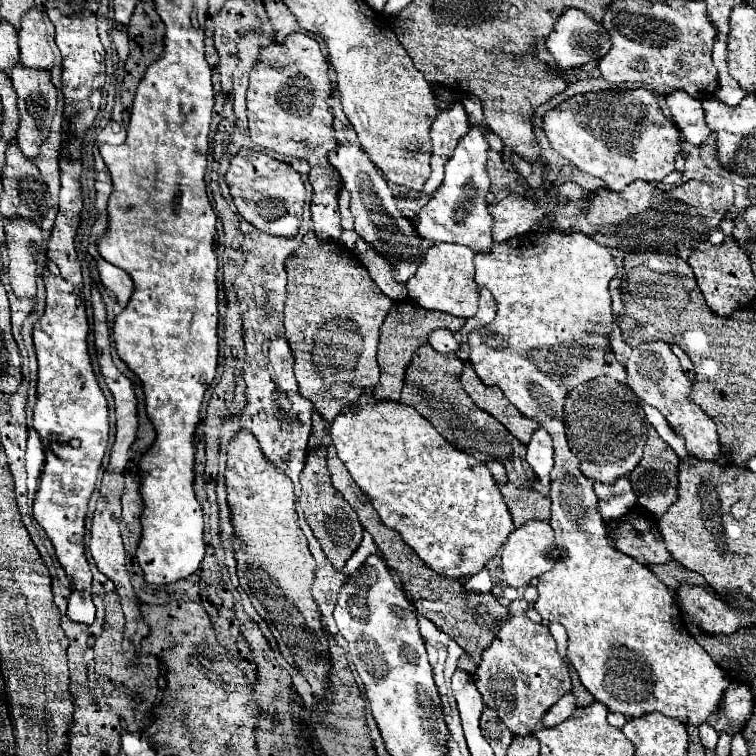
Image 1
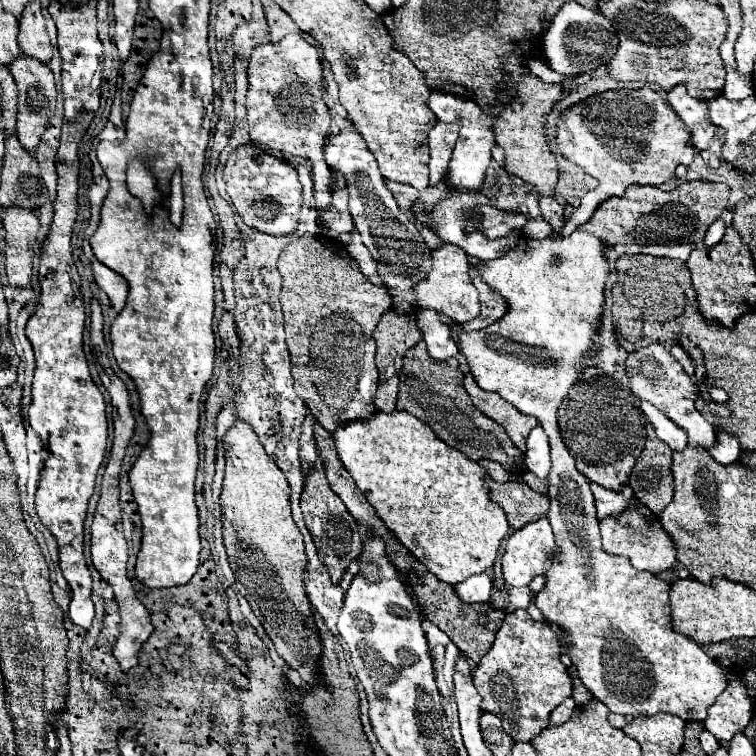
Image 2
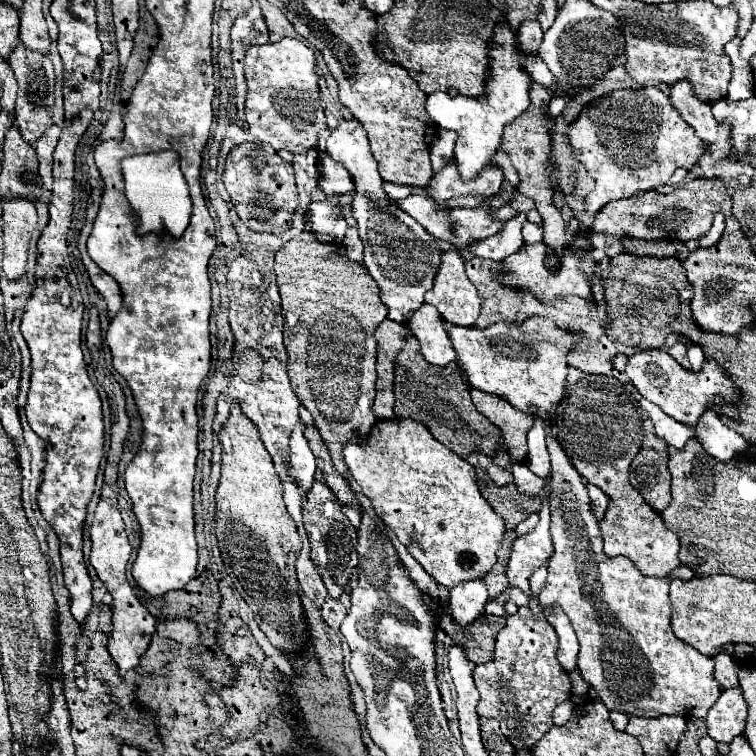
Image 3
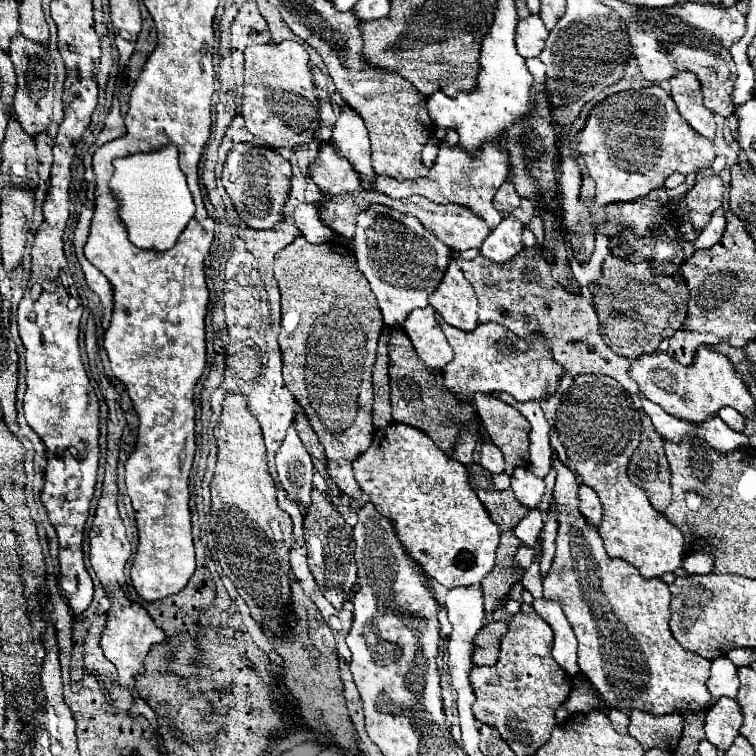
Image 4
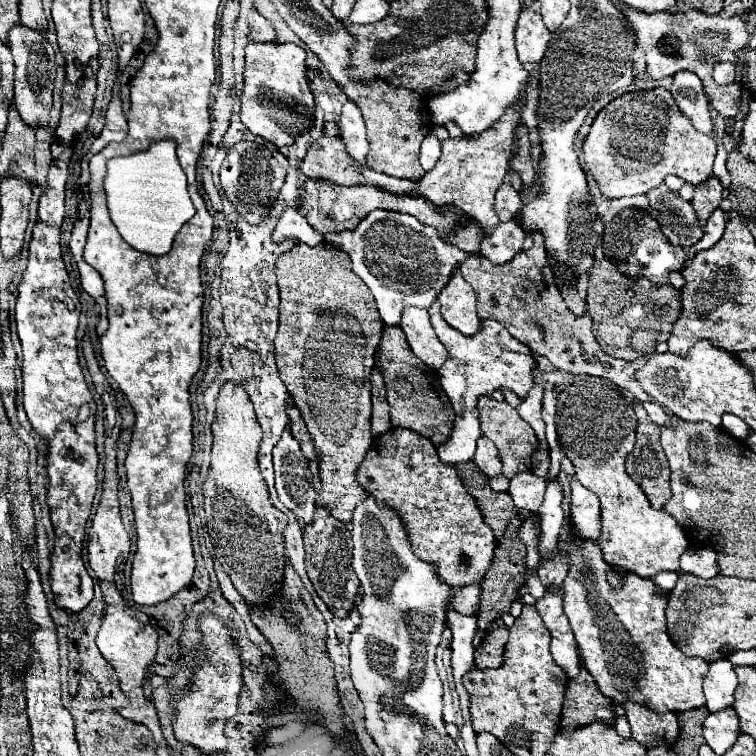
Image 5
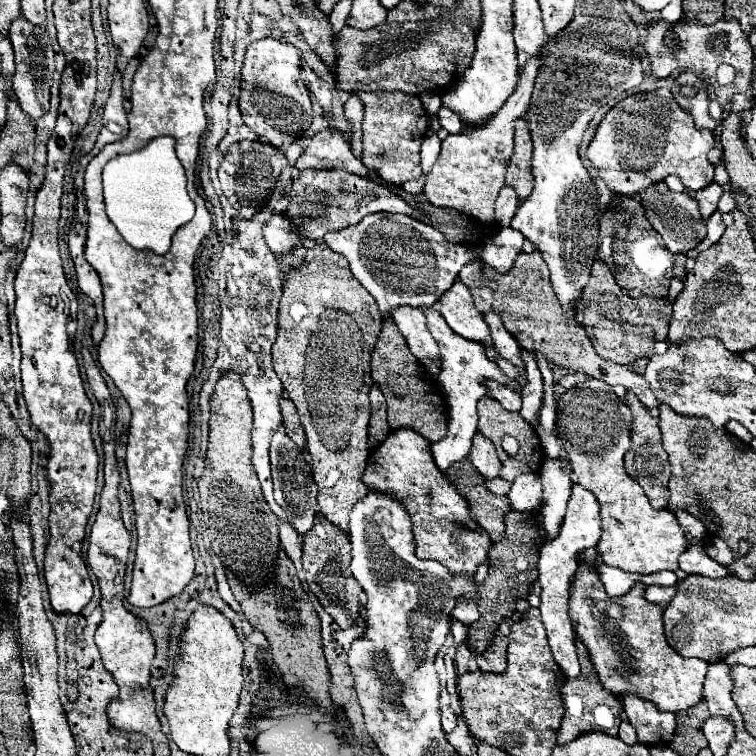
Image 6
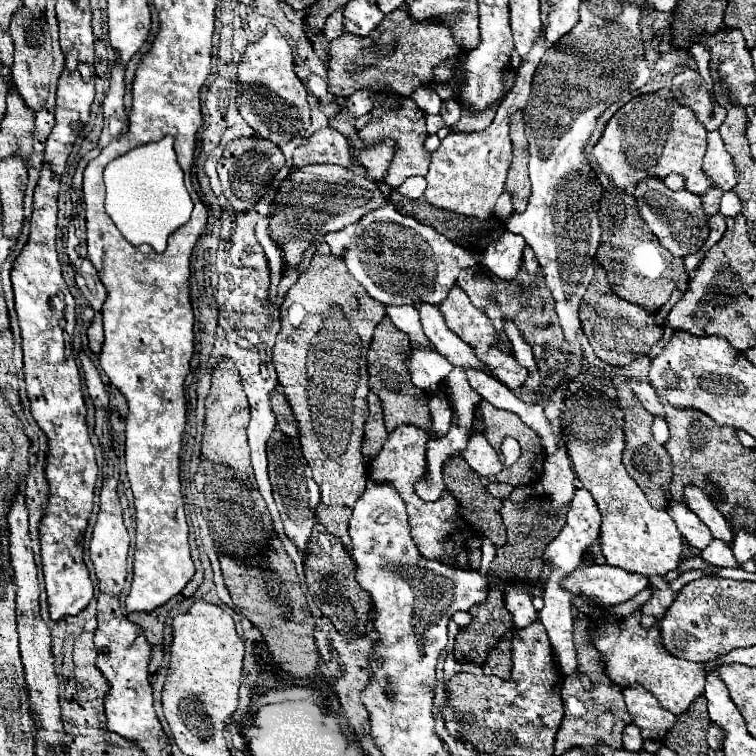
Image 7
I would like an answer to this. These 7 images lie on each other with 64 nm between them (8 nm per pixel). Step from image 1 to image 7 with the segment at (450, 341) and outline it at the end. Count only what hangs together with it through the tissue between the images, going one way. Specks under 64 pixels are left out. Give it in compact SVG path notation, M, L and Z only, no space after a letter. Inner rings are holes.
M410 304L388 306L386 314L396 324L396 328L406 332L410 336L410 340L414 340L414 344L430 344L430 342L426 342L426 336L422 332L422 324L420 324L420 316L414 306L410 306Z

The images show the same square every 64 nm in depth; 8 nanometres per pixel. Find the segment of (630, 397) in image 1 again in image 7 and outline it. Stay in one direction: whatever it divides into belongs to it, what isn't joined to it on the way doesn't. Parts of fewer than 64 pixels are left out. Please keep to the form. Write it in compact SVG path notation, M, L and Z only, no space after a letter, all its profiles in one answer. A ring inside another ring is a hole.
M586 382L586 388L578 388L564 400L560 420L574 472L592 494L602 514L600 544L606 562L642 576L664 576L676 570L682 552L682 534L674 520L670 520L670 514L652 508L644 492L628 476L620 458L624 450L624 432L622 410L618 410L616 402Z

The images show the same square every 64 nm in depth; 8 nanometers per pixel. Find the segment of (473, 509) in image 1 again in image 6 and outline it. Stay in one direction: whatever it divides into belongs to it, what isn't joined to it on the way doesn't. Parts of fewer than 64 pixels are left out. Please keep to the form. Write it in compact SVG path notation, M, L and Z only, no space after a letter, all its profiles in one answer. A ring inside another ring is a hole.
M398 428L370 454L364 482L370 490L396 496L408 510L414 528L416 554L424 560L436 560L446 564L452 572L476 572L486 560L486 552L492 546L488 532L482 532L470 518L468 504L458 496L456 488L434 466L430 442L410 428Z

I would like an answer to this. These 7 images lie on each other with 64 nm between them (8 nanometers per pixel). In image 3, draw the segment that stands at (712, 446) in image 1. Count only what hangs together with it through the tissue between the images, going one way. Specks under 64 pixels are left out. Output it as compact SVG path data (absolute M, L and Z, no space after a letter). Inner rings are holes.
M660 348L644 350L628 358L626 374L644 398L648 398L656 406L660 406L668 416L686 426L696 426L700 416L710 408L708 404L716 404L716 396L723 398L727 404L738 403L741 400L740 391L727 376L726 370L712 358L704 358L702 370L692 372L682 368L670 354L666 354Z

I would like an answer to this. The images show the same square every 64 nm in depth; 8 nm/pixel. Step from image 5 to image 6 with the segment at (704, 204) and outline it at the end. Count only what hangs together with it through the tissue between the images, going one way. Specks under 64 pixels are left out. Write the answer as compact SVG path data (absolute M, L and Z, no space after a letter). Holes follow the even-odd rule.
M712 182L712 184L708 184L702 192L696 194L696 200L698 200L698 204L700 204L700 212L702 212L704 218L708 218L712 212L716 212L718 200L720 200L722 192L724 192L722 186L716 184L716 182Z

